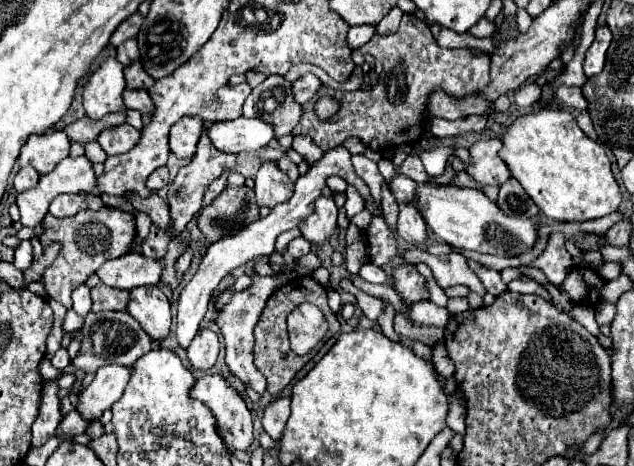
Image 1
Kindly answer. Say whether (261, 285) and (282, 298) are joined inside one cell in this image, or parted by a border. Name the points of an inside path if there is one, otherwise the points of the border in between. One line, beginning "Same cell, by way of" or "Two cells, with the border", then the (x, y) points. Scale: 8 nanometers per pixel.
Two cells, with the border (265, 376), (254, 366), (254, 328), (259, 322), (260, 314), (262, 314), (272, 292), (293, 280), (297, 275)

